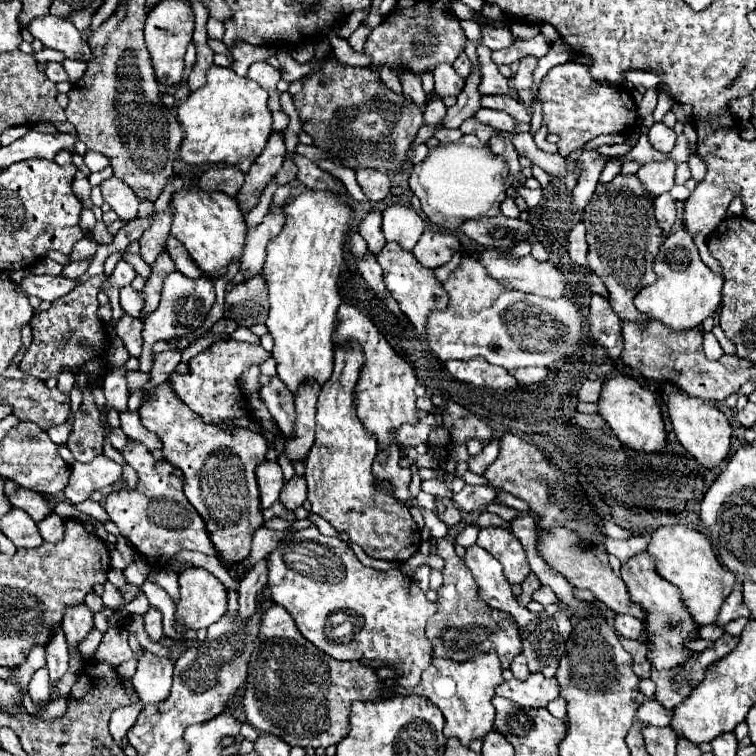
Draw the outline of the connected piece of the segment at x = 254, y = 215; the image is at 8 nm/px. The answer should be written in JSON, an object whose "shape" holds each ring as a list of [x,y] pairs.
{"shape":[[[271,182],[265,188],[262,196],[260,197],[260,202],[254,207],[250,212],[245,215],[245,221],[249,228],[255,227],[260,224],[264,216],[267,214],[270,208],[270,202],[275,190],[280,186],[278,182]]]}

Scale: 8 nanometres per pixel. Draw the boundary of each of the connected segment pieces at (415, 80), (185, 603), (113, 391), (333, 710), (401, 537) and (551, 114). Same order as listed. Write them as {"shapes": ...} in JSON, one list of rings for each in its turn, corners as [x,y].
{"shapes":[[[[404,70],[400,74],[400,82],[402,82],[402,88],[404,88],[404,96],[408,100],[412,100],[418,110],[424,110],[426,108],[426,94],[422,90],[420,76],[414,76],[414,74],[410,74],[410,72]]],[[[188,568],[180,576],[180,602],[176,622],[200,630],[218,622],[228,608],[228,590],[224,584],[202,568]]],[[[128,360],[128,364],[123,367],[114,367],[106,374],[104,378],[104,398],[106,398],[106,412],[116,410],[124,412],[126,402],[128,402],[128,390],[126,390],[126,380],[124,374],[127,370],[138,370],[140,362],[138,360]]],[[[268,586],[260,590],[256,600],[266,600],[272,606],[258,612],[262,616],[260,632],[254,642],[244,694],[246,720],[256,730],[274,734],[290,746],[326,748],[338,744],[348,732],[350,704],[354,700],[376,700],[382,682],[376,678],[374,668],[358,662],[340,662],[314,648],[300,634],[290,612],[272,602]]],[[[352,342],[336,346],[334,354],[334,372],[322,386],[316,404],[316,440],[306,458],[304,472],[312,512],[330,522],[338,532],[346,532],[350,542],[358,544],[370,558],[406,562],[420,546],[420,528],[410,516],[408,506],[400,504],[390,492],[382,490],[382,482],[372,474],[378,440],[356,416],[352,396],[362,366],[362,350]]],[[[566,62],[560,66],[554,66],[540,84],[540,104],[542,104],[542,118],[548,128],[548,132],[556,134],[560,140],[556,142],[558,152],[566,158],[572,150],[582,148],[588,140],[602,136],[602,134],[628,134],[638,126],[638,106],[632,98],[632,92],[628,88],[616,86],[616,84],[598,84],[592,80],[592,76],[586,72],[586,66],[580,62]]]]}

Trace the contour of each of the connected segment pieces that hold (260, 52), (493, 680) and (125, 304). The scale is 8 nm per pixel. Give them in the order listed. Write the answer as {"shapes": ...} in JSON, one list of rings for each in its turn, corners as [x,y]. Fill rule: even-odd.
{"shapes":[[[[236,42],[230,52],[234,54],[234,62],[232,68],[236,70],[236,74],[244,76],[246,70],[250,68],[250,64],[254,64],[256,60],[266,60],[268,56],[276,54],[276,48],[264,48],[264,46],[250,46],[250,44],[242,44]]],[[[494,652],[476,656],[470,662],[450,662],[444,658],[432,658],[432,664],[422,672],[422,682],[412,688],[404,690],[406,694],[420,694],[432,700],[444,714],[444,738],[458,738],[462,746],[470,746],[470,742],[484,738],[494,726],[494,688],[502,684],[502,666]]],[[[124,286],[124,288],[120,290],[120,306],[122,306],[122,310],[124,310],[126,314],[130,314],[130,316],[134,316],[134,318],[140,318],[142,304],[144,304],[142,294],[136,292],[132,286]]]]}

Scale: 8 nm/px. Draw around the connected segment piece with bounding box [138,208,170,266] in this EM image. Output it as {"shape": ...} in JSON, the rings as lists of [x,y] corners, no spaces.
{"shape":[[[170,208],[162,214],[158,214],[152,222],[152,226],[142,234],[140,242],[140,256],[146,264],[154,264],[160,254],[166,252],[166,238],[170,232]]]}

